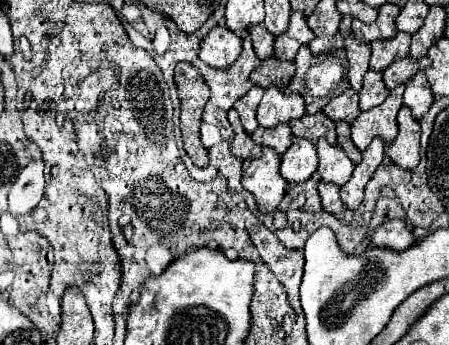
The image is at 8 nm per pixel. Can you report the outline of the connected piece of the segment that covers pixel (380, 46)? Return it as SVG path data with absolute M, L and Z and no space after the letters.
M401 31L391 39L373 41L371 43L371 69L383 71L395 59L407 57L409 55L409 43L411 43L411 35L401 33Z

